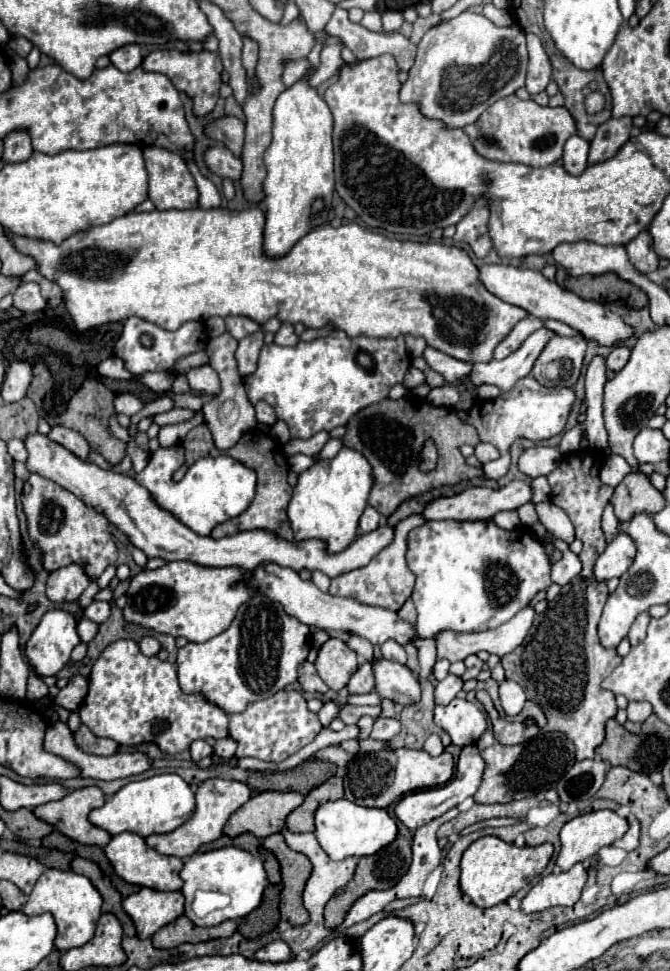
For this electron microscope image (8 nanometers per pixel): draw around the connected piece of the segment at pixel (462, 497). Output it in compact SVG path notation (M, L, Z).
M511 481L505 487L467 487L465 491L453 495L453 497L437 497L431 499L425 509L423 509L423 517L425 519L491 519L493 515L497 515L499 511L511 511L511 509L519 509L521 505L531 501L531 487L525 481Z

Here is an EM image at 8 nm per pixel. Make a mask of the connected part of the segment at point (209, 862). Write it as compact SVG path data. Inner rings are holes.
M223 847L223 849L215 849L215 851L207 851L207 853L195 853L189 859L185 859L185 865L183 865L179 875L183 879L183 889L181 891L185 895L185 915L195 925L203 925L203 927L219 925L225 919L233 919L233 921L243 919L245 915L249 915L261 903L261 895L263 895L263 889L267 885L267 875L265 875L263 863L257 857L253 857L249 851L239 849L239 847ZM197 889L223 891L231 897L231 903L225 909L219 909L219 911L207 915L205 919L199 919L191 909L193 893Z

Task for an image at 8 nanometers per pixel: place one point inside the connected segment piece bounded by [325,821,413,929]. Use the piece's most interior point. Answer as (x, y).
(380, 871)

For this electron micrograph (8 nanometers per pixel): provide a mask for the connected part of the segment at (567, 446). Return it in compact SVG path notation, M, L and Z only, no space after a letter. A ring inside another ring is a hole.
M573 427L573 429L565 431L563 441L561 441L561 445L559 445L559 451L561 451L563 455L569 455L569 453L577 451L577 449L579 449L581 435L583 435L583 427Z

